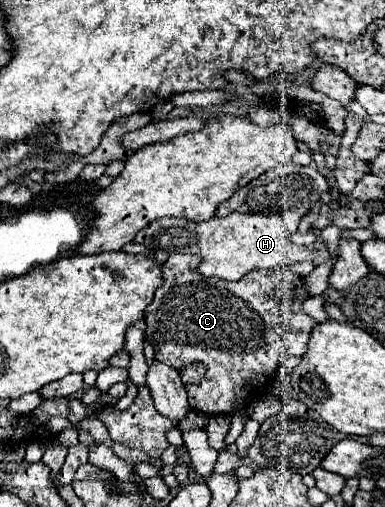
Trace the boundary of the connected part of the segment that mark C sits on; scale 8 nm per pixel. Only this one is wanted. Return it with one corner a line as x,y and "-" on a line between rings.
173,253
163,265
163,285
155,291
153,303
145,311
145,337
155,347
155,357
177,371
191,363
203,363
211,379
201,379
199,383
187,385
189,405
195,411
205,415
229,415
237,407
247,407
255,399
267,395
271,381
279,375
279,369
289,357
303,357
307,341
311,337
311,329
317,325
313,317
309,317
301,305
311,295
307,291
305,279
293,273
289,267
277,269
259,269
243,279
231,283
217,277
203,277
197,271
201,263
199,255

